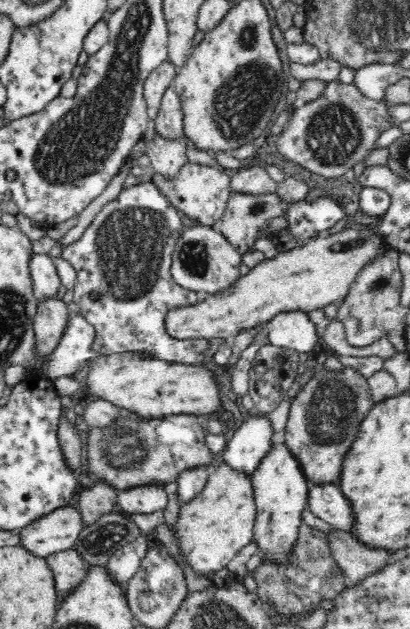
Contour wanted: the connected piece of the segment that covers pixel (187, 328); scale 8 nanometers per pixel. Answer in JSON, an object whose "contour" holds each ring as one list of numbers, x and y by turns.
{"contour":[[355,226,334,234,314,236,287,252,266,258,249,273,240,276,228,290,204,299,190,307,174,307,166,313,164,328,176,339,214,339,236,337,240,331,266,325,282,312,310,313,330,303,340,305,350,291,350,285,372,259,392,249,372,228]]}

